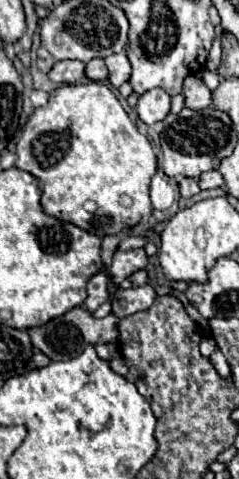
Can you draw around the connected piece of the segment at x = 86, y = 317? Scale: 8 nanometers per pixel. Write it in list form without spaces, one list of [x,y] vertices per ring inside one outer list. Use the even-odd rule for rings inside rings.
[[[75,307],[61,317],[55,317],[51,321],[47,321],[41,327],[31,327],[27,333],[29,333],[31,343],[35,345],[35,349],[43,351],[51,361],[65,361],[65,359],[77,357],[85,349],[85,343],[97,345],[97,343],[117,341],[119,339],[117,323],[119,323],[119,319],[113,313],[99,319],[99,317],[93,317],[89,311],[85,311],[83,307]]]

